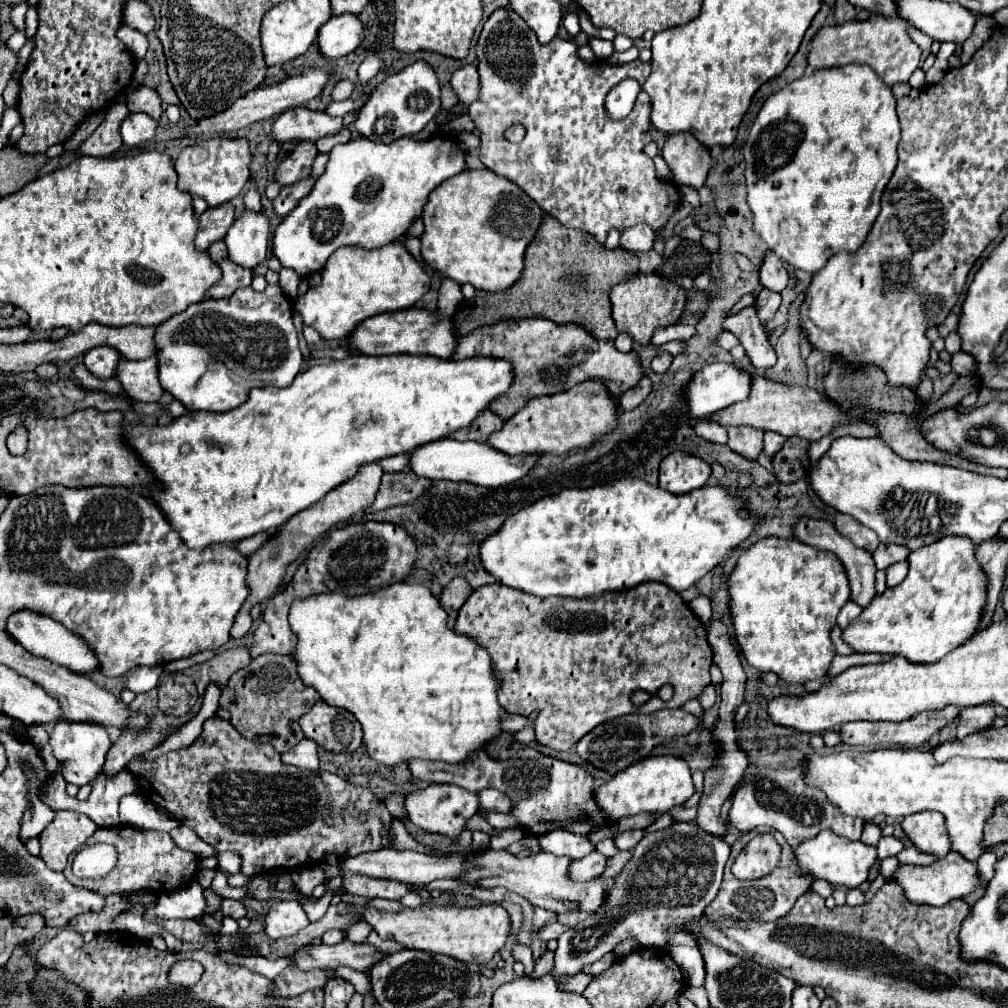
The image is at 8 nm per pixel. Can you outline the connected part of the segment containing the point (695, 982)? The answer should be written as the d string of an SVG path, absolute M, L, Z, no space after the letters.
M671 944L669 952L675 958L675 962L681 966L681 970L685 972L687 984L689 986L703 986L705 968L703 968L703 960L701 960L701 954L699 954L697 946Z

